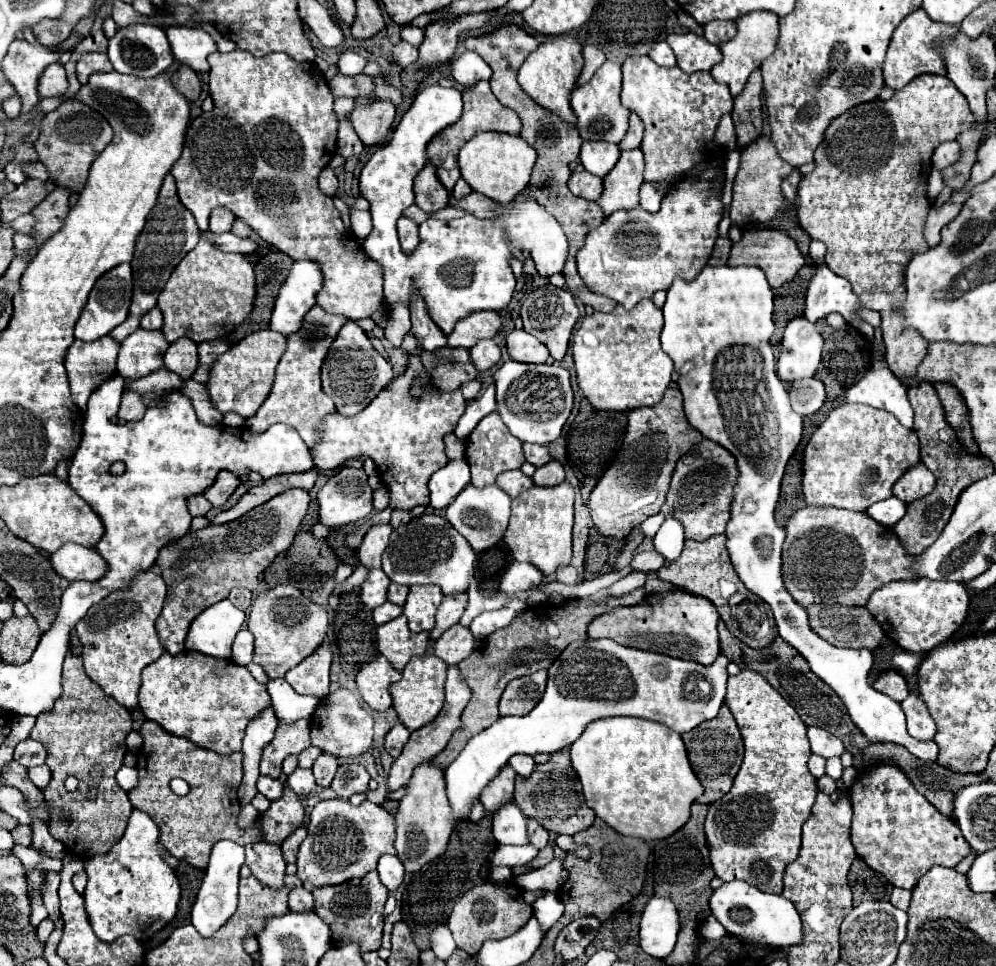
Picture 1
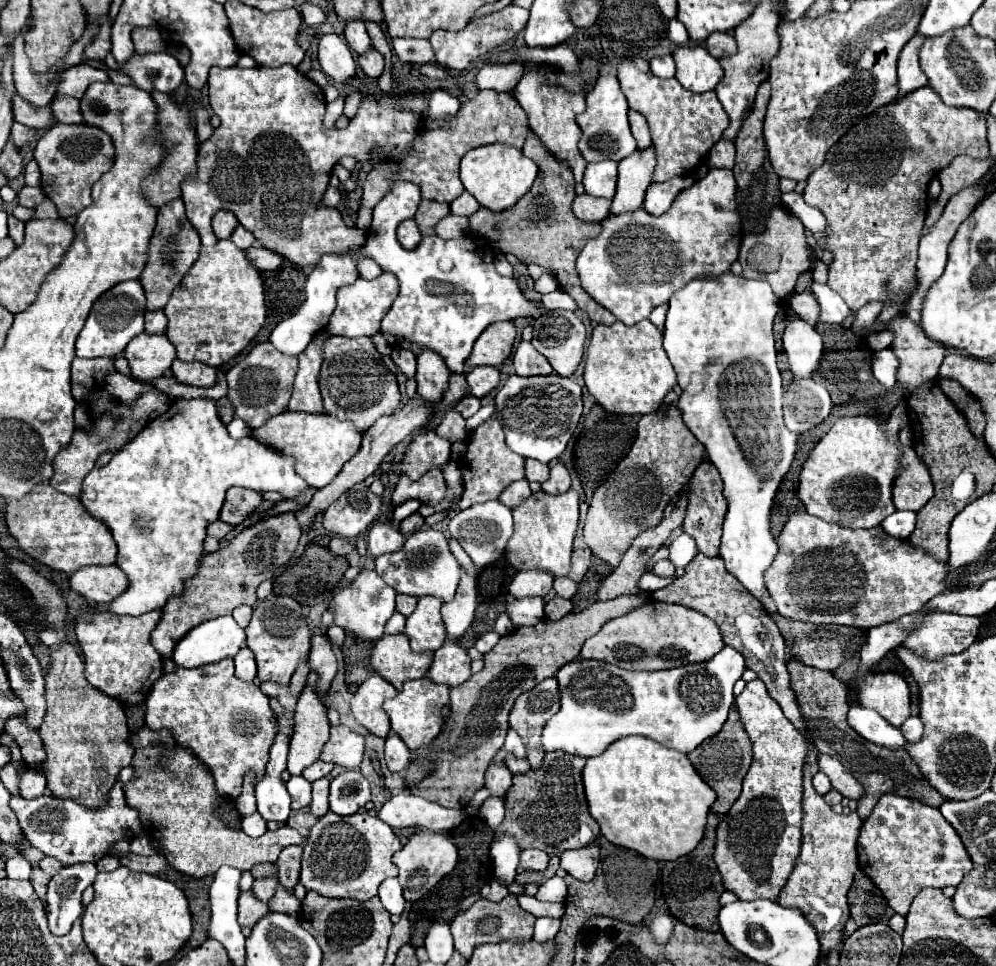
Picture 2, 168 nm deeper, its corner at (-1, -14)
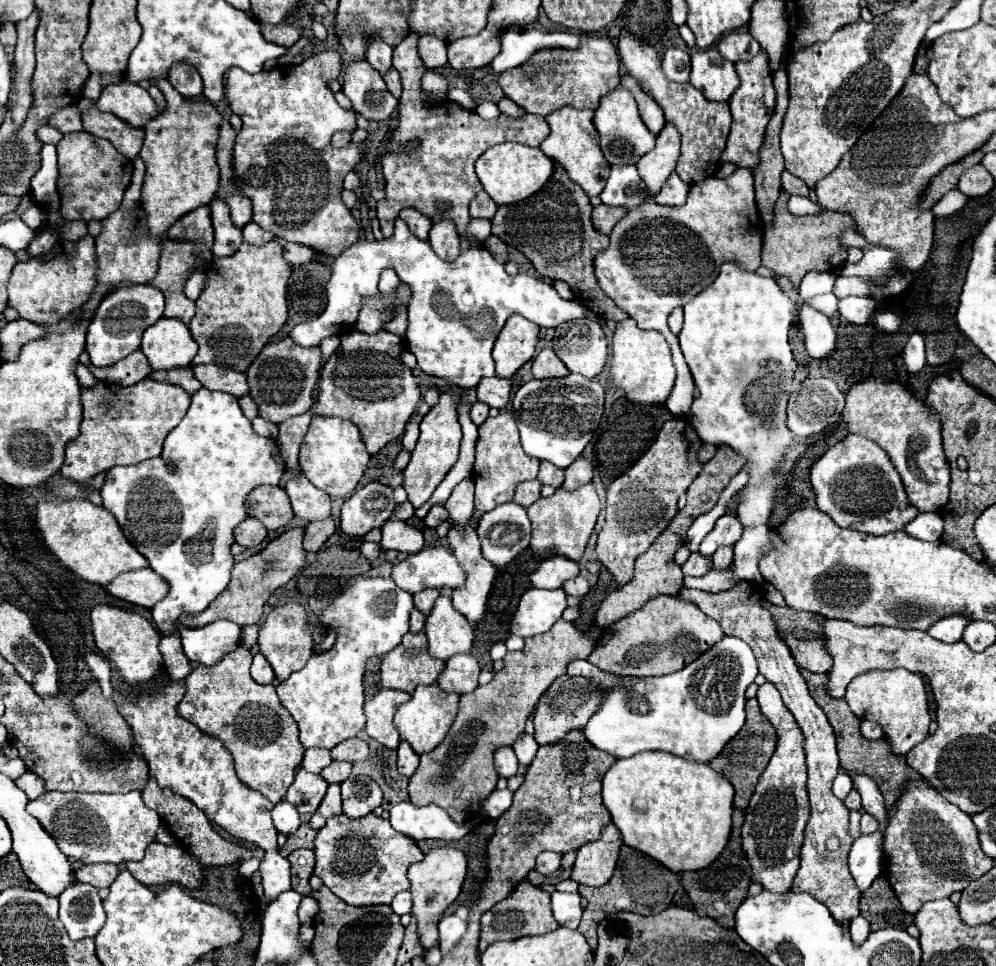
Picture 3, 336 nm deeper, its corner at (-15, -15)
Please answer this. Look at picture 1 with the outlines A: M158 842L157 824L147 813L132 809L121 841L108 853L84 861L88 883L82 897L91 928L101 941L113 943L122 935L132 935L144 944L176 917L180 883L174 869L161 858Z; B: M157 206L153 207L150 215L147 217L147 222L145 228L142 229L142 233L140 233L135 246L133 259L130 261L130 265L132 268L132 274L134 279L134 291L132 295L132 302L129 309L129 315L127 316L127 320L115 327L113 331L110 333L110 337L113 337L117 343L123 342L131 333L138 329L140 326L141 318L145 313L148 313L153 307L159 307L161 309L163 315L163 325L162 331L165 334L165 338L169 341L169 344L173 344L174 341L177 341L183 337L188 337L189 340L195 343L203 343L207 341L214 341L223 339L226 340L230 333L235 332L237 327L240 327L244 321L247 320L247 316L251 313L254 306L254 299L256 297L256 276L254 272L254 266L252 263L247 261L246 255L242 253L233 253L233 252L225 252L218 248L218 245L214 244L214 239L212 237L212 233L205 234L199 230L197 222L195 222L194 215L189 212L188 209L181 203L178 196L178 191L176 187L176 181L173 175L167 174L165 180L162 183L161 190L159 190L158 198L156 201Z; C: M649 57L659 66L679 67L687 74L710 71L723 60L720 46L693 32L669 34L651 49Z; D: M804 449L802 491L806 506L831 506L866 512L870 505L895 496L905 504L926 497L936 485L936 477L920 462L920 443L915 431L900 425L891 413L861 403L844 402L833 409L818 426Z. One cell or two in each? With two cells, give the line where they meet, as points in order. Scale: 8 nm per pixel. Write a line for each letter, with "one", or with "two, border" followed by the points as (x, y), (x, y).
A: one
B: two, border (203, 233), (196, 245), (170, 272), (160, 290), (156, 305)
C: two, border (666, 39), (674, 55), (676, 66)
D: two, border (920, 462), (911, 466), (892, 485), (893, 495)

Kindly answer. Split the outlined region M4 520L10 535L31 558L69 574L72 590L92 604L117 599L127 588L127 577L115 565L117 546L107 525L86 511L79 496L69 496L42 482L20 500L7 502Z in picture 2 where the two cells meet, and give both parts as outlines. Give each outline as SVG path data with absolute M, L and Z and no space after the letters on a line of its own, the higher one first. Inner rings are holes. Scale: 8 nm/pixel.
M42 482L20 500L7 502L4 520L10 535L31 558L66 574L79 567L115 565L117 546L107 525L86 511L79 496L69 496Z
M90 565L69 573L72 590L92 604L117 599L127 588L127 577L116 565Z

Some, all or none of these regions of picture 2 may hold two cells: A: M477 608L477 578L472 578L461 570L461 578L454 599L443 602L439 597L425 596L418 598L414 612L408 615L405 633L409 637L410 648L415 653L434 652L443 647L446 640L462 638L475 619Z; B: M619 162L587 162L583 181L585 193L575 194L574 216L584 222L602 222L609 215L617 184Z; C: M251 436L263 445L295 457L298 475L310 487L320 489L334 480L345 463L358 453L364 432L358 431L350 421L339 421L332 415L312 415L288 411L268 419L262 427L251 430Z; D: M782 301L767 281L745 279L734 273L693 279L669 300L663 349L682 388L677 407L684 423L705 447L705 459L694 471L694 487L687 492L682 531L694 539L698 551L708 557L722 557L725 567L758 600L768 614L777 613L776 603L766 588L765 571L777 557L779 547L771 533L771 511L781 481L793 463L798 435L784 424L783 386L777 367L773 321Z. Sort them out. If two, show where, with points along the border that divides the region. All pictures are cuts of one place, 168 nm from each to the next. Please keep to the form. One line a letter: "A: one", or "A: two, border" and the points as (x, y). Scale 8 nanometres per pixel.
A: two, border (443, 602), (440, 607), (440, 616), (448, 638)
B: two, border (585, 193), (588, 192), (593, 196), (604, 196), (611, 200)
C: one
D: two, border (705, 457), (719, 472), (723, 497), (727, 503), (722, 523), (718, 555)

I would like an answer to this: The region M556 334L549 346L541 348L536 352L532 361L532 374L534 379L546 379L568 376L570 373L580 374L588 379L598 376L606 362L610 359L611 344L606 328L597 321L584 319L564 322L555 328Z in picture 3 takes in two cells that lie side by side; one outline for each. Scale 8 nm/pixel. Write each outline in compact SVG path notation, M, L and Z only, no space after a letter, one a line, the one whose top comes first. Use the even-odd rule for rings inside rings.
M586 317L584 319L572 320L572 322L564 322L555 329L556 334L550 346L553 347L554 353L562 360L562 363L565 364L570 373L577 373L592 379L604 370L607 360L610 359L611 352L609 336L607 340L606 336L604 336L604 332L607 334L604 326Z
M552 346L541 348L536 352L532 361L532 374L534 379L564 377L570 374L562 360L556 356Z

